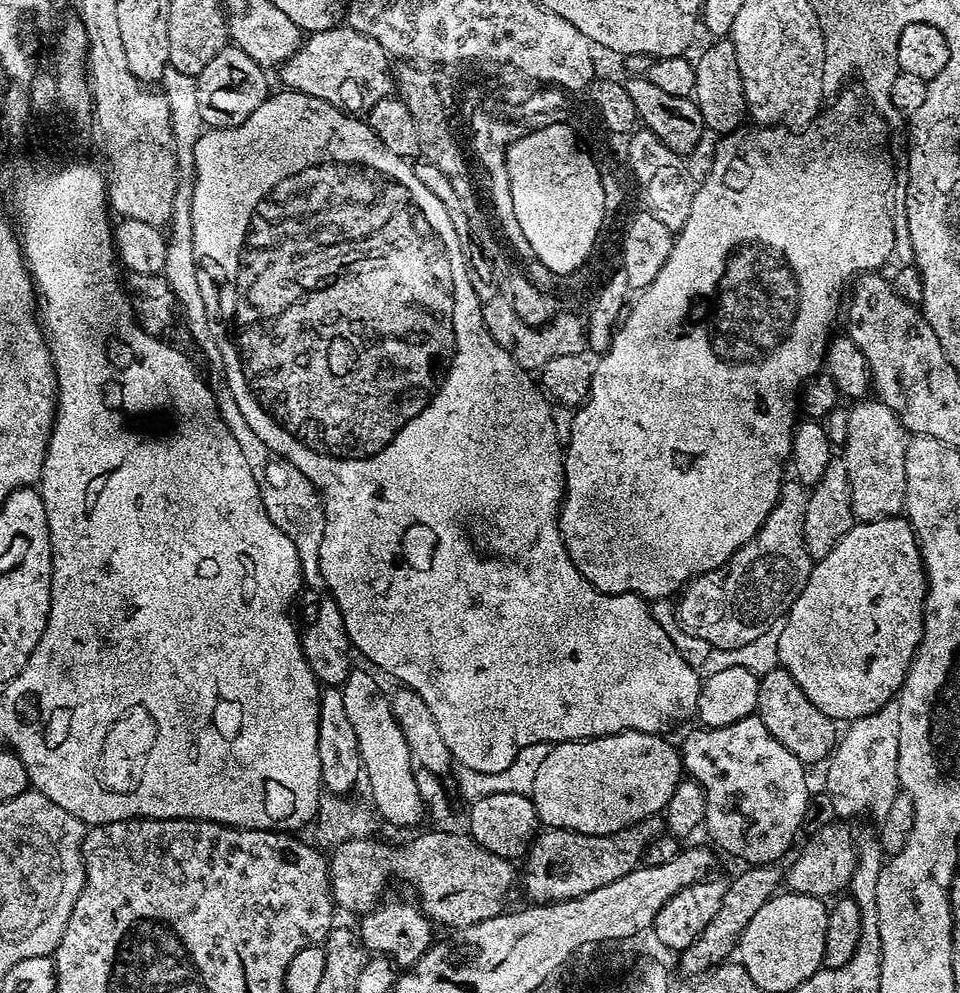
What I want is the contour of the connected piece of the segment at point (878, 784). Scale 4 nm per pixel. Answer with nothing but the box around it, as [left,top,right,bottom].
[824,703,901,818]

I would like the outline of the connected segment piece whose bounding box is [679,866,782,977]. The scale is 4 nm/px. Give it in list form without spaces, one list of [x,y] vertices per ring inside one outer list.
[[[748,866],[745,872],[740,872],[732,881],[727,881],[724,897],[720,899],[718,914],[698,934],[690,946],[686,946],[680,953],[680,968],[688,976],[699,977],[729,959],[728,956],[737,951],[740,936],[750,926],[750,918],[762,910],[766,901],[777,895],[782,884],[782,872],[776,866]]]

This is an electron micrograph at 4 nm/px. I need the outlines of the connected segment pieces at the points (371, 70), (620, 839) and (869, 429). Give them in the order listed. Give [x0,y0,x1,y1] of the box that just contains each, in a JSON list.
[[279,26,394,114],[522,815,665,904],[840,400,907,522]]

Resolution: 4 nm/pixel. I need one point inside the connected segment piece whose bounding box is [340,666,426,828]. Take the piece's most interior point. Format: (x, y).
(385, 754)

